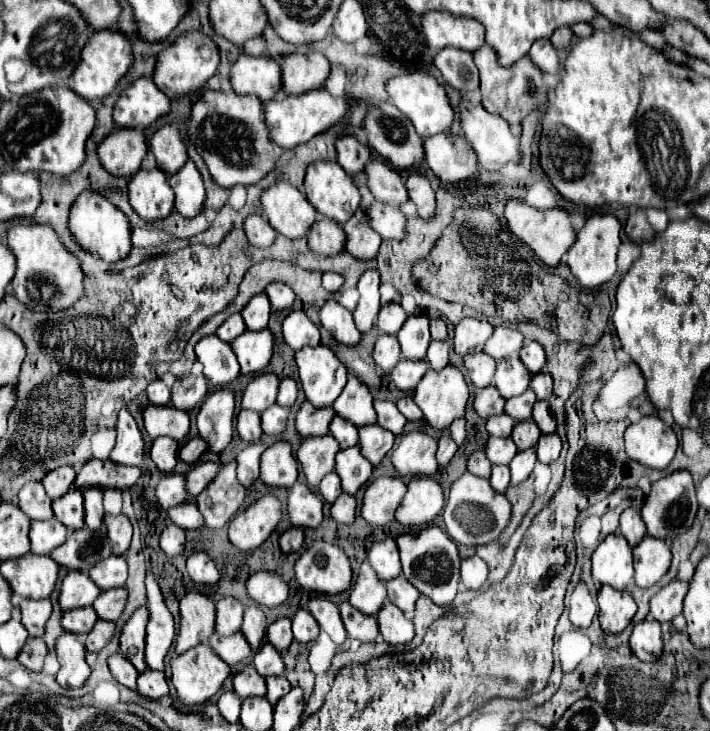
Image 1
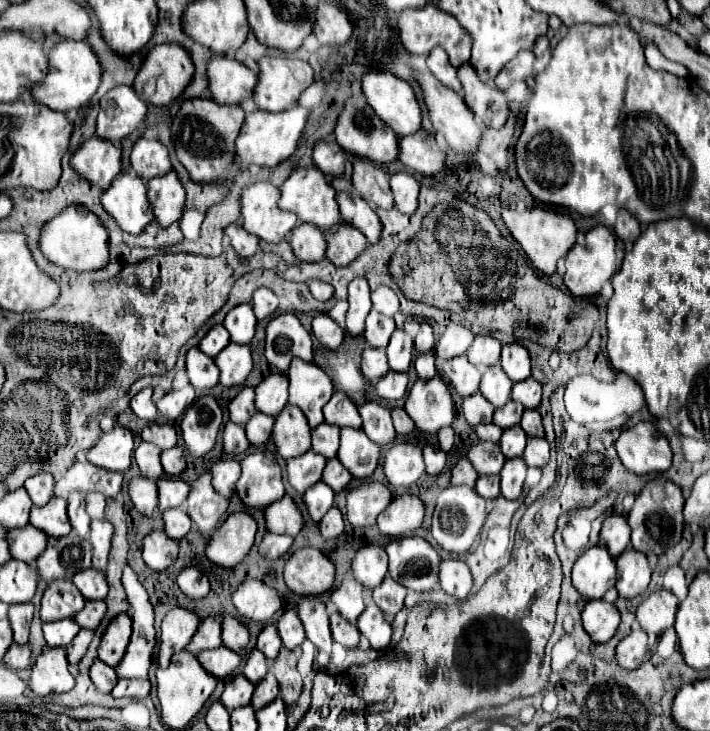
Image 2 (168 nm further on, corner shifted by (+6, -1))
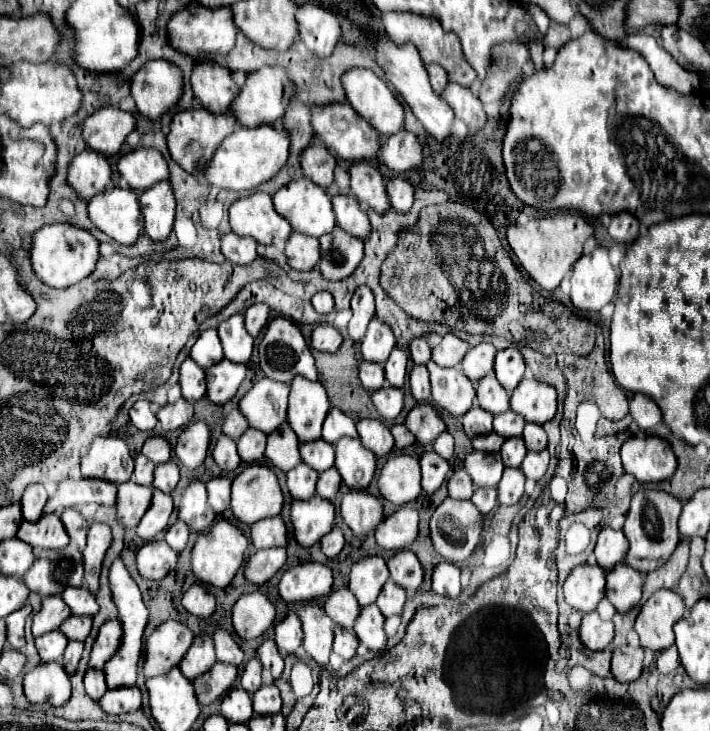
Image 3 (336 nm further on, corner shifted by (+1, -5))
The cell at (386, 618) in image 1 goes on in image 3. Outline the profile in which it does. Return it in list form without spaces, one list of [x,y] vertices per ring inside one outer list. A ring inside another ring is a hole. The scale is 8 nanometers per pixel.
[[[375,605],[363,607],[359,617],[355,619],[353,631],[355,631],[357,639],[371,651],[383,651],[383,647],[387,643],[387,637],[383,631],[383,621],[385,621],[385,617],[381,615],[381,611]]]

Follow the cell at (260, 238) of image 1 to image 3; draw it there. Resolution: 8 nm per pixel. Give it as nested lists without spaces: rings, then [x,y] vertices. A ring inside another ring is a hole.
[[[227,233],[221,237],[221,253],[233,265],[249,265],[257,257],[257,243],[255,239]]]

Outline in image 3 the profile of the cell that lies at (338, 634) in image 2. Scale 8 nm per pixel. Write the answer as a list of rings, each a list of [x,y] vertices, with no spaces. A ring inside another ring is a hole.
[[[333,627],[333,633],[335,633],[335,641],[333,641],[333,651],[337,655],[341,655],[345,661],[349,661],[353,655],[355,655],[355,649],[359,645],[355,633],[351,633],[349,629],[345,627]]]

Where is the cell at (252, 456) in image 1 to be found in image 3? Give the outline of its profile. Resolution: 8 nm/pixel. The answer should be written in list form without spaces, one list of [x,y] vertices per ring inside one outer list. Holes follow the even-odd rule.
[[[217,477],[207,483],[207,503],[209,507],[221,515],[231,501],[231,479],[229,477]]]

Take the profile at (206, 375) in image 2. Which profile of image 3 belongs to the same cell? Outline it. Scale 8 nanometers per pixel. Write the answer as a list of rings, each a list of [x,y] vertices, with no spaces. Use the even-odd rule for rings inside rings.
[[[185,359],[179,369],[179,385],[183,399],[199,401],[205,397],[205,371],[191,359]]]

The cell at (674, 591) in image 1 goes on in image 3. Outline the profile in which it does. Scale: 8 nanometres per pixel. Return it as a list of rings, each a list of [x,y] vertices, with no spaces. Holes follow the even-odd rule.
[[[669,589],[655,591],[649,601],[640,608],[635,631],[643,649],[663,651],[675,643],[673,625],[685,615],[685,603],[681,595]]]

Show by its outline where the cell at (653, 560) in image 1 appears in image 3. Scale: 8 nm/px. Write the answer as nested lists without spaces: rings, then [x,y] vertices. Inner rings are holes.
[[[617,563],[617,567],[613,567],[607,573],[605,597],[613,603],[613,607],[619,613],[625,613],[639,603],[641,587],[643,587],[641,573],[629,567],[627,563]]]

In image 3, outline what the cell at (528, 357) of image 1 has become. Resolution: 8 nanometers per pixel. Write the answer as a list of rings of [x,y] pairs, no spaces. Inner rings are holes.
[[[509,347],[497,353],[495,375],[507,391],[513,391],[521,383],[521,379],[525,377],[525,361],[517,347]]]

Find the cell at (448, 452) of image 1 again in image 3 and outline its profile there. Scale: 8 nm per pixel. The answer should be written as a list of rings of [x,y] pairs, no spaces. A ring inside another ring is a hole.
[[[433,451],[423,453],[419,463],[421,463],[421,489],[427,495],[433,495],[441,487],[441,483],[445,481],[447,471],[449,471],[449,463]]]

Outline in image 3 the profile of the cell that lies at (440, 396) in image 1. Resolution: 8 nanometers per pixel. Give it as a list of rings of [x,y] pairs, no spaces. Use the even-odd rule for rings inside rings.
[[[429,401],[417,403],[409,411],[409,415],[405,419],[405,425],[421,445],[433,443],[447,429],[441,415],[439,415],[439,411]]]

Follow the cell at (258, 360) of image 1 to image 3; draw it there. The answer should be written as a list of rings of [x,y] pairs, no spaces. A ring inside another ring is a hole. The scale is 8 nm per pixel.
[[[227,359],[215,363],[213,367],[205,369],[205,381],[207,381],[205,397],[215,405],[225,405],[237,393],[241,381],[245,379],[245,373],[247,365],[231,363]]]

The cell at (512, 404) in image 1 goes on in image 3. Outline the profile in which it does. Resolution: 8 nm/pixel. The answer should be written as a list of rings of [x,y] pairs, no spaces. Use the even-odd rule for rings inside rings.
[[[505,411],[495,417],[493,421],[493,431],[503,435],[505,439],[509,437],[521,437],[521,431],[525,427],[525,419],[513,411]]]

